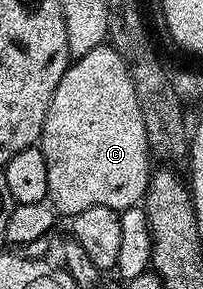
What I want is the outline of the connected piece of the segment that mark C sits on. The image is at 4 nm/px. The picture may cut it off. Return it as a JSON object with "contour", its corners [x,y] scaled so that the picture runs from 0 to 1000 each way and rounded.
{"contour":[[[562,159],[453,170],[330,232],[276,322],[256,322],[197,505],[217,557],[236,557],[236,689],[291,747],[360,751],[453,709],[532,709],[532,723],[596,737],[714,692],[749,602],[739,505],[640,246]]]}

